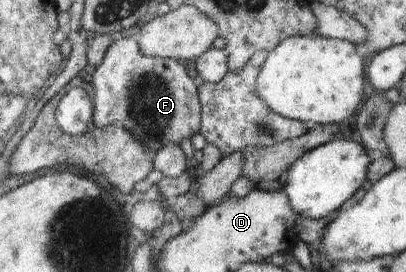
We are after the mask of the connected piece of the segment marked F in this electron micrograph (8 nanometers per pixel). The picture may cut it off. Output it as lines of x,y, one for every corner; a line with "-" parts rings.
136,37
112,41
89,83
94,89
92,123
95,127
112,123
126,129
151,156
168,143
180,146
183,139
199,133
200,101
188,70
173,58
142,55

